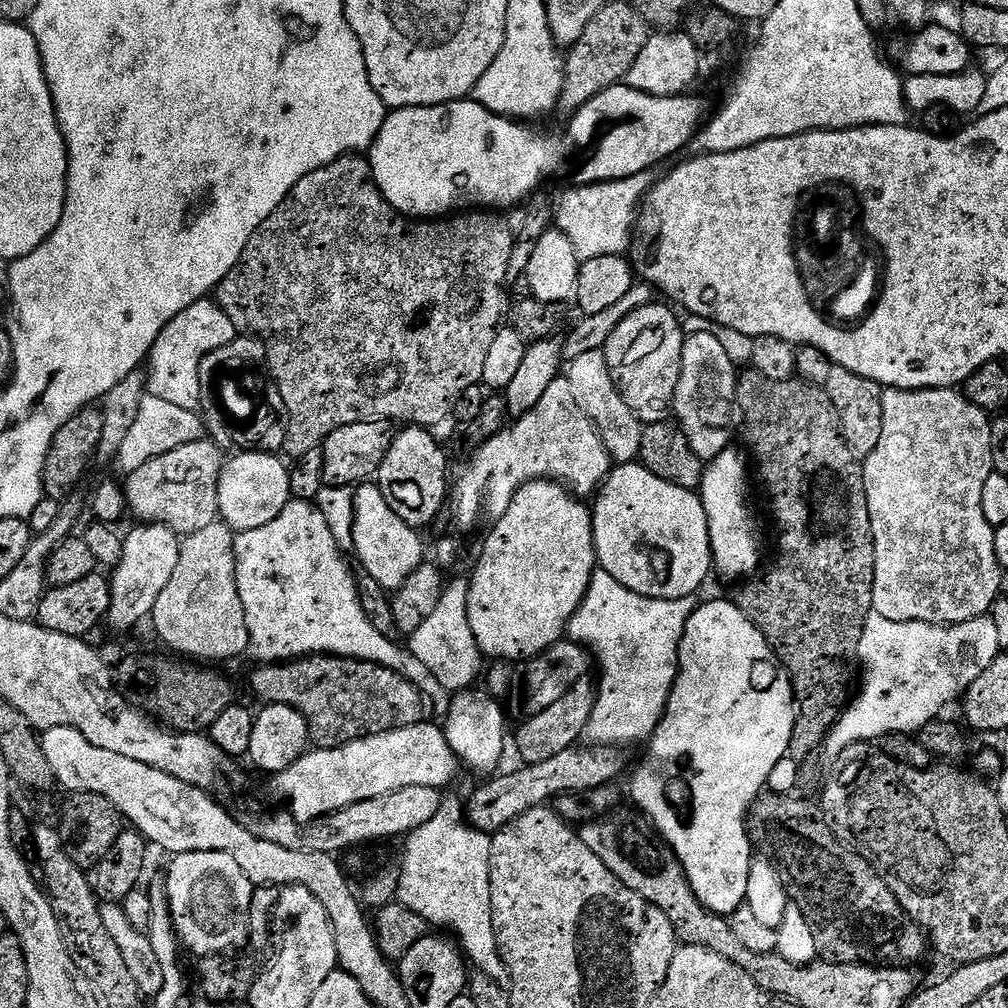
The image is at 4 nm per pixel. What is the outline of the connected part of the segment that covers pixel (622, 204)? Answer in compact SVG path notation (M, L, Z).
M651 171L642 174L634 174L625 180L607 180L601 184L581 184L569 187L568 193L561 200L557 199L554 204L554 224L570 242L576 251L576 257L581 262L590 258L602 258L603 256L624 256L631 249L632 238L636 226L638 209L648 194L648 189L654 183Z

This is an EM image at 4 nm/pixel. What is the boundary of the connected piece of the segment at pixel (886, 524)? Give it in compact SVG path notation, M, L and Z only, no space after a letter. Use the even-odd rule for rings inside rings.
M901 388L887 389L882 398L882 438L878 438L878 446L863 461L864 485L866 486L866 502L870 510L870 526L874 538L874 586L872 587L872 610L882 614L882 618L890 618L890 622L926 622L927 624L943 624L951 626L973 620L991 613L992 605L1001 599L1000 575L1002 569L994 554L994 538L996 529L986 522L986 514L982 514L982 486L986 486L986 478L994 470L992 463L992 420L989 413L974 406L963 391L956 388L919 388L907 392Z

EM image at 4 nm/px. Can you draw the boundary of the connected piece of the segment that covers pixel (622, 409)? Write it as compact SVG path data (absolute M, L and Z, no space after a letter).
M603 351L579 355L567 361L566 378L570 382L570 391L574 393L574 402L578 402L578 410L582 410L586 418L596 425L596 432L602 438L611 460L616 464L639 461L645 425L632 413L630 406L626 406L622 394L618 394Z

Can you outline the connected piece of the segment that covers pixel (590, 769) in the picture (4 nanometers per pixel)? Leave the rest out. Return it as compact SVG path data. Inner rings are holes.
M573 746L562 750L562 754L554 754L547 762L524 764L517 772L509 776L493 775L485 779L481 788L476 788L466 800L466 819L472 827L480 832L495 834L500 832L510 822L522 818L535 808L545 807L555 801L557 796L567 792L585 792L594 790L603 784L619 781L624 772L624 756L616 746Z

